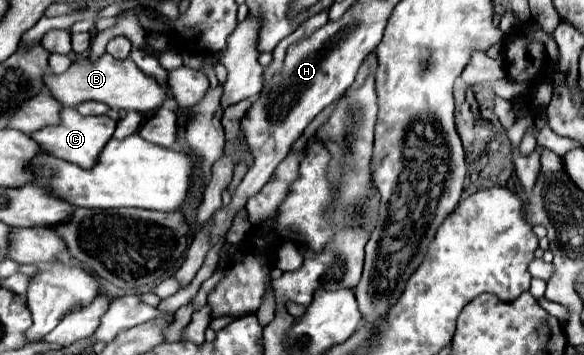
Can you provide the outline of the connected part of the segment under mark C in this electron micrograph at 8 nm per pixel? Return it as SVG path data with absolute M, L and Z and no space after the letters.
M63 107L59 125L43 127L41 131L31 133L29 137L39 145L39 149L45 155L59 157L63 161L69 161L69 163L75 163L83 169L89 169L89 167L93 167L93 163L95 163L97 155L101 153L101 149L105 147L105 143L113 137L113 131L115 131L115 121L107 115L83 117L83 115L79 115L79 111L75 107Z

